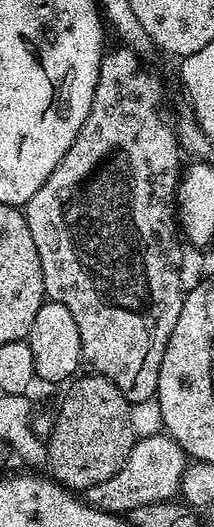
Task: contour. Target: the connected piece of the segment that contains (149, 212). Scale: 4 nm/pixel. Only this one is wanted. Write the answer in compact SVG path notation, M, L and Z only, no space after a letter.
M116 45L109 50L100 61L98 85L94 89L94 101L82 129L77 133L74 145L62 157L62 161L50 173L50 177L30 197L26 204L26 214L30 233L34 237L34 245L38 245L38 257L42 261L44 274L44 294L51 302L66 305L78 325L80 353L85 364L88 363L93 372L108 378L121 391L130 404L153 398L158 385L158 373L162 369L162 357L166 353L166 345L170 341L170 333L174 333L174 325L178 325L178 313L182 313L185 293L179 287L179 261L182 246L178 234L178 208L176 205L176 189L182 174L180 167L181 152L176 146L176 133L171 126L164 124L160 116L160 83L140 64L141 56L129 47Z

